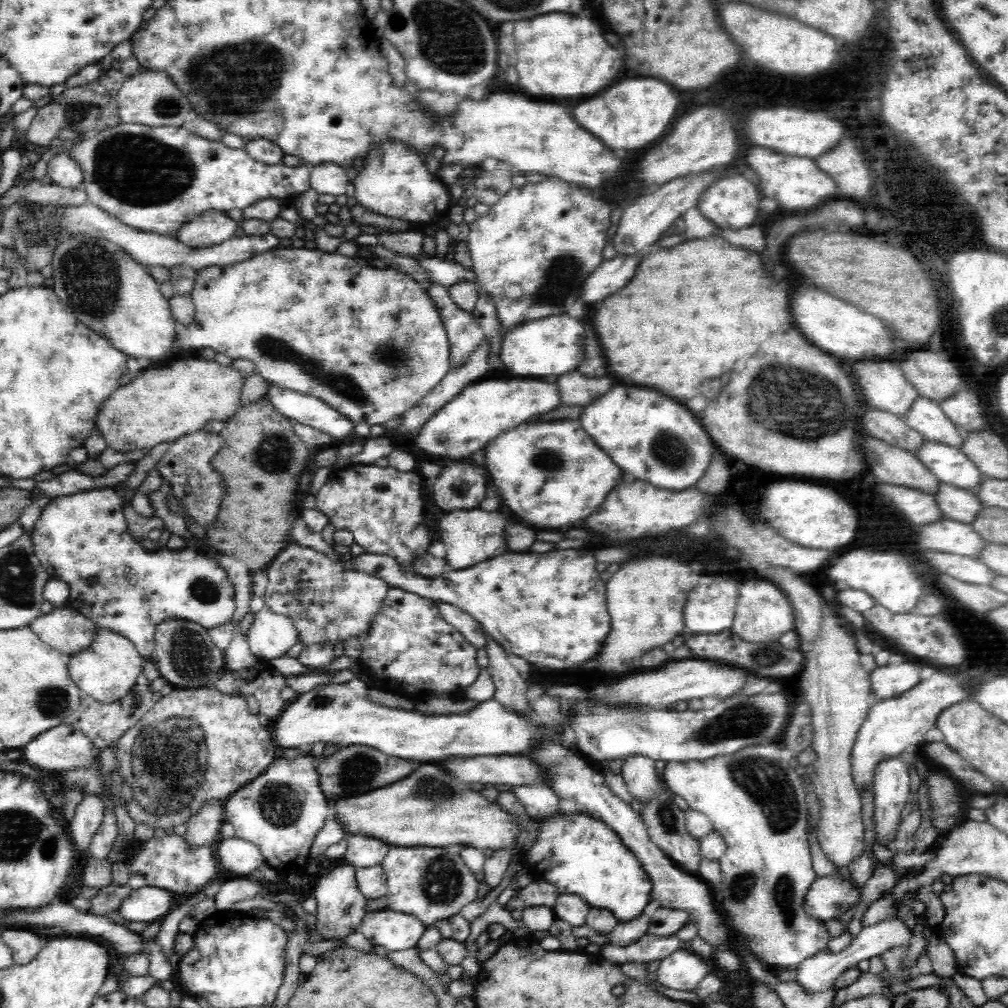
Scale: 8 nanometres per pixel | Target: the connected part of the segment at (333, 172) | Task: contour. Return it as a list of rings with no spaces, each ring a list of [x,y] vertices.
[[[325,162],[310,169],[311,188],[314,188],[318,194],[332,194],[335,197],[345,194],[349,182],[342,167]]]

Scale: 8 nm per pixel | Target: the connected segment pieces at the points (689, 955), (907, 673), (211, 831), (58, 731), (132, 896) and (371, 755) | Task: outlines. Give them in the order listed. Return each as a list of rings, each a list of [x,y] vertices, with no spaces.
[[[680,948],[660,960],[654,978],[672,990],[694,990],[709,973],[706,960],[691,950]]]
[[[890,654],[888,663],[876,667],[868,674],[870,694],[875,700],[888,700],[904,694],[918,684],[922,665],[900,659],[898,654]]]
[[[214,799],[202,804],[198,812],[187,822],[185,841],[190,851],[206,844],[216,844],[220,839],[220,830],[224,822],[223,802]]]
[[[69,721],[41,732],[11,754],[38,770],[54,772],[90,766],[94,747],[87,736],[70,726]]]
[[[151,886],[134,890],[120,902],[118,911],[128,922],[151,922],[166,917],[174,893]]]
[[[348,745],[338,749],[329,758],[321,759],[317,769],[319,785],[323,793],[336,800],[342,796],[354,796],[360,792],[374,791],[410,776],[416,769],[416,764],[409,760],[402,760],[395,756],[388,756],[378,749],[368,745]]]

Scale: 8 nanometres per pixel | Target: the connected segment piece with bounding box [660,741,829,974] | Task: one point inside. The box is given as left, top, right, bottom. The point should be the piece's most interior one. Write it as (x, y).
(753, 798)

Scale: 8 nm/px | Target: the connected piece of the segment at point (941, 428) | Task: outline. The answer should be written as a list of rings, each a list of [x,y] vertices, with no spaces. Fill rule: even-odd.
[[[919,397],[900,415],[908,427],[916,429],[924,440],[930,440],[954,447],[962,446],[960,430],[942,413],[938,401]]]

